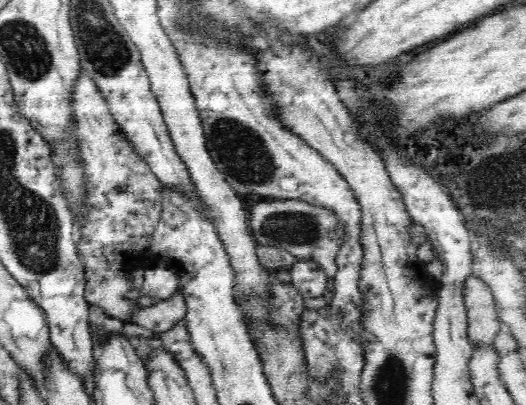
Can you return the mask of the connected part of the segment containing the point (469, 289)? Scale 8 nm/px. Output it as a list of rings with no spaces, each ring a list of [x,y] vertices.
[[[471,274],[464,284],[464,298],[472,346],[489,346],[501,326],[491,289]]]

